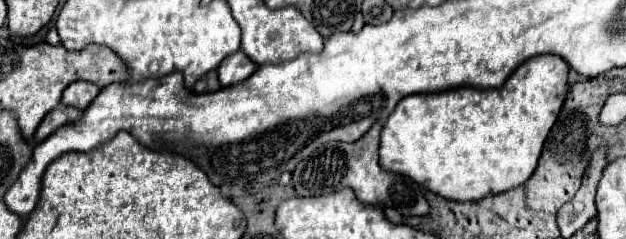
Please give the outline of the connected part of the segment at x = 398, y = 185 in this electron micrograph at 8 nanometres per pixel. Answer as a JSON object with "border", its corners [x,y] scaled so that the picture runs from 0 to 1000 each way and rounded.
{"border":[[[601,506],[591,531],[591,548],[578,565],[569,598],[524,598],[521,615],[498,640],[492,665],[482,665],[466,724],[466,766],[473,808],[482,824],[505,824],[540,799],[543,782],[562,782],[572,841],[578,849],[629,858],[645,900],[681,900],[684,849],[677,833],[677,791],[655,741],[607,699],[604,682],[607,548],[610,548],[610,515]]]}

